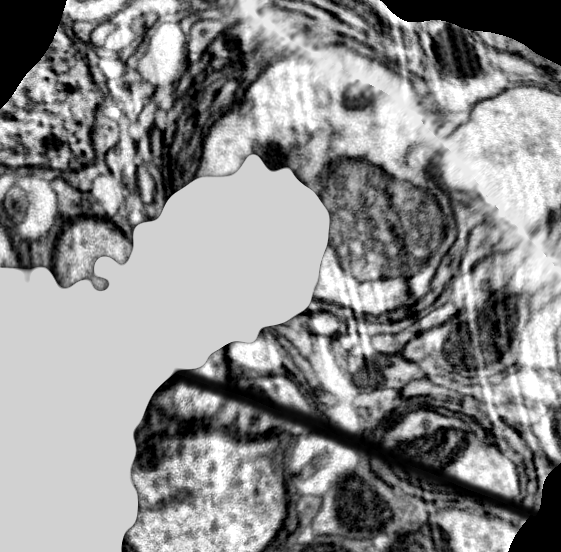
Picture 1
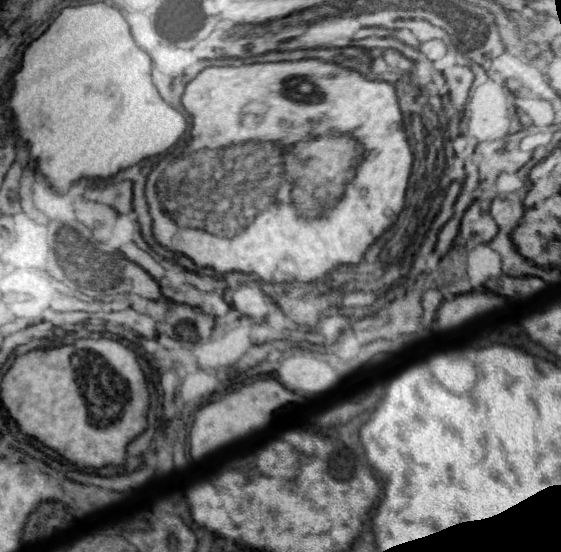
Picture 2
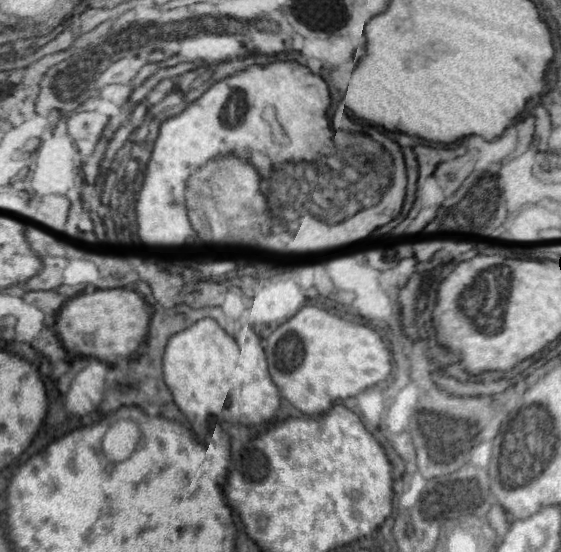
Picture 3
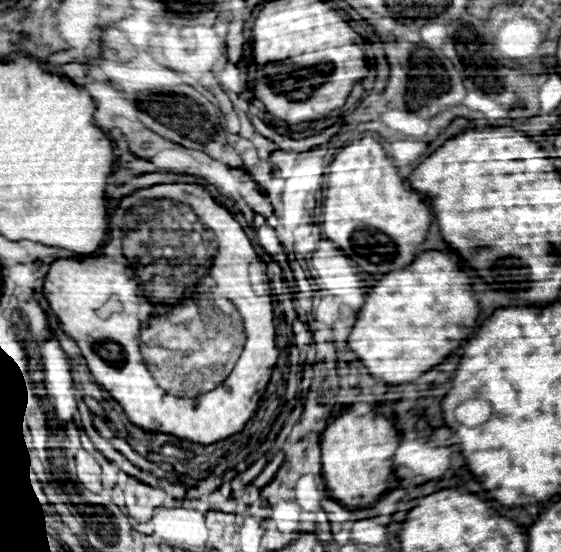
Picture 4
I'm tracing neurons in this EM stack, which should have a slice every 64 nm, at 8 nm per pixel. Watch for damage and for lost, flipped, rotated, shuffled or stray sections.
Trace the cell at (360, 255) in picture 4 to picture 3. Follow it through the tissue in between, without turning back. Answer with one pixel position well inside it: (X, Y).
(306, 364)

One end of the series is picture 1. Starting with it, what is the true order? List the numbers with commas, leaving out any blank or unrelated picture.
1, 2, 3, 4

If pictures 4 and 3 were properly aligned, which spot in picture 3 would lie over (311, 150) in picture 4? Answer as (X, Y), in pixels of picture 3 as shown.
(394, 304)

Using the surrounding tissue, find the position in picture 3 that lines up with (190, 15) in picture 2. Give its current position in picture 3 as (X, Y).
(305, 6)

